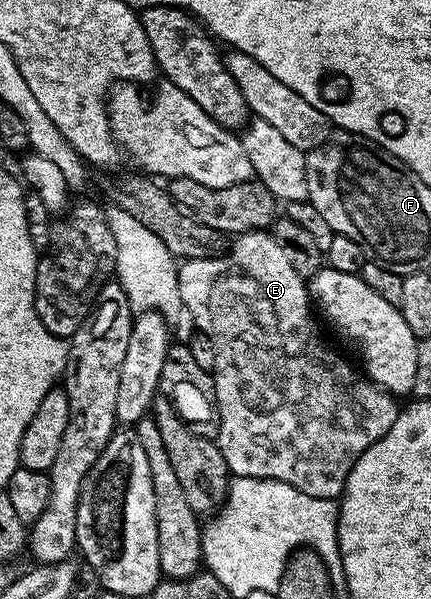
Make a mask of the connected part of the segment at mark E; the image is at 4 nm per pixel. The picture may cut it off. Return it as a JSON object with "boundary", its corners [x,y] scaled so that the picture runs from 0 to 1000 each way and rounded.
{"boundary":[[[629,386],[561,387],[541,401],[548,402],[541,407],[536,402],[534,412],[517,424],[483,426],[464,432],[429,432],[413,447],[418,496],[427,499],[434,526],[445,526],[448,538],[457,541],[452,546],[497,571],[501,593],[497,626],[510,693],[510,721],[499,728],[499,738],[515,751],[515,765],[524,765],[524,778],[541,796],[578,795],[580,798],[652,801],[682,811],[701,825],[719,825],[729,831],[780,835],[798,825],[803,798],[821,771],[831,771],[838,758],[858,745],[868,745],[868,738],[877,738],[877,731],[886,731],[886,725],[896,725],[905,711],[914,711],[930,676],[921,663],[896,649],[879,648],[828,609],[826,616],[812,603],[796,601],[775,583],[752,576],[752,568],[742,563],[742,548],[733,543],[735,529],[719,506],[717,476],[708,462],[696,461],[691,451],[682,451],[682,444],[673,444],[673,431],[664,431],[654,411],[645,411]]]}

